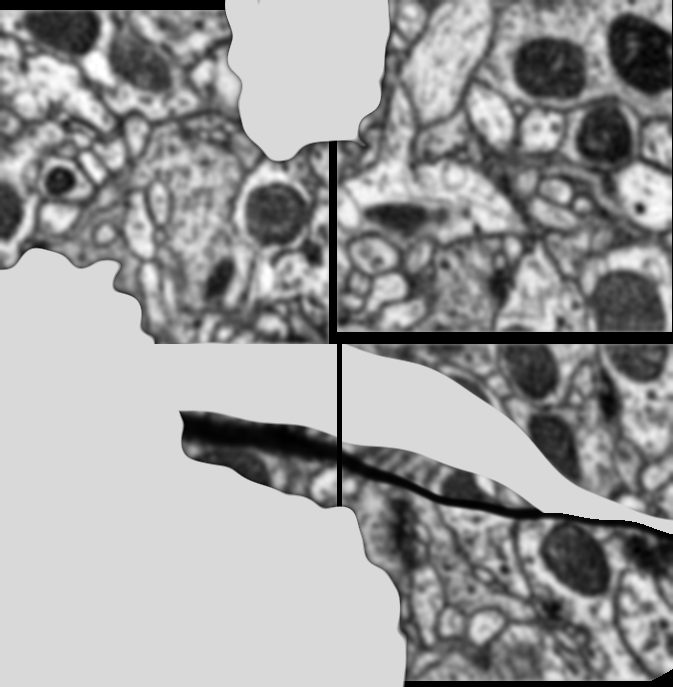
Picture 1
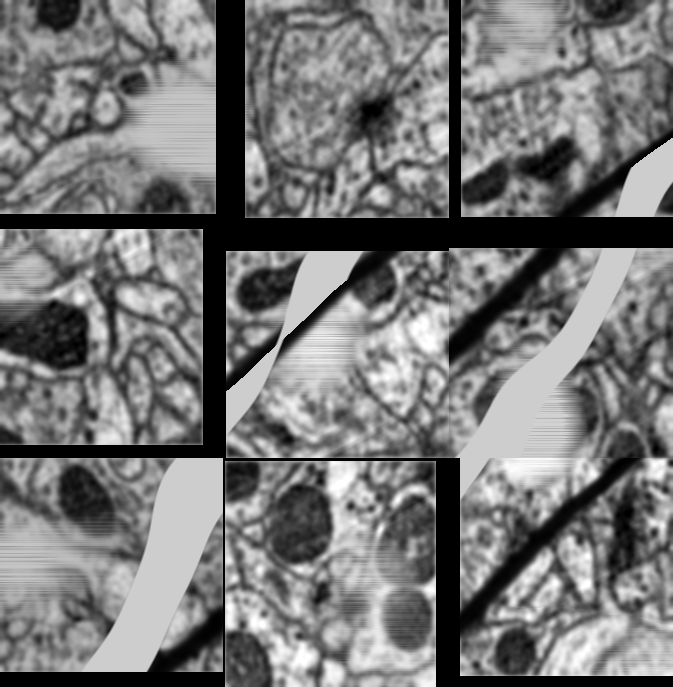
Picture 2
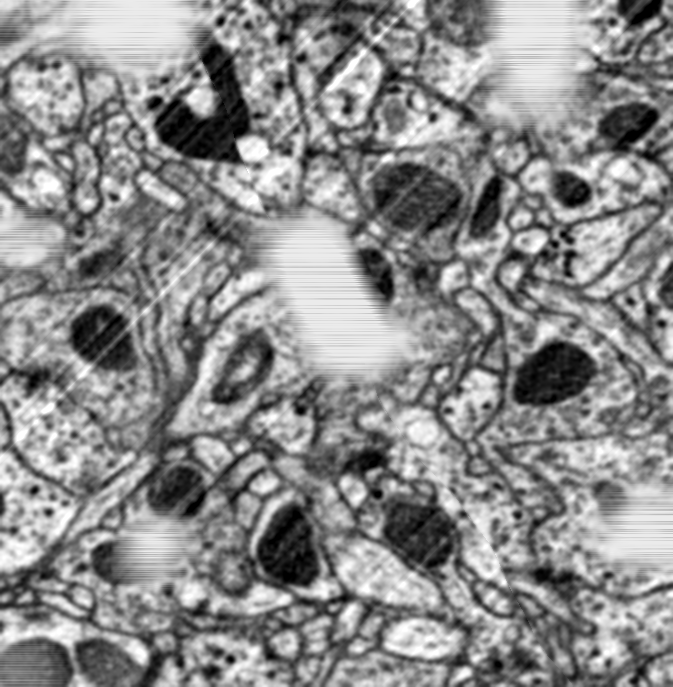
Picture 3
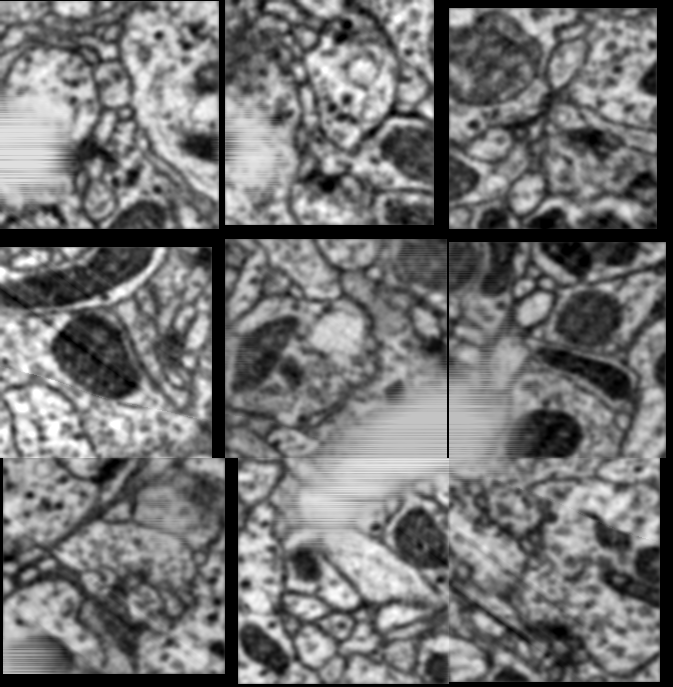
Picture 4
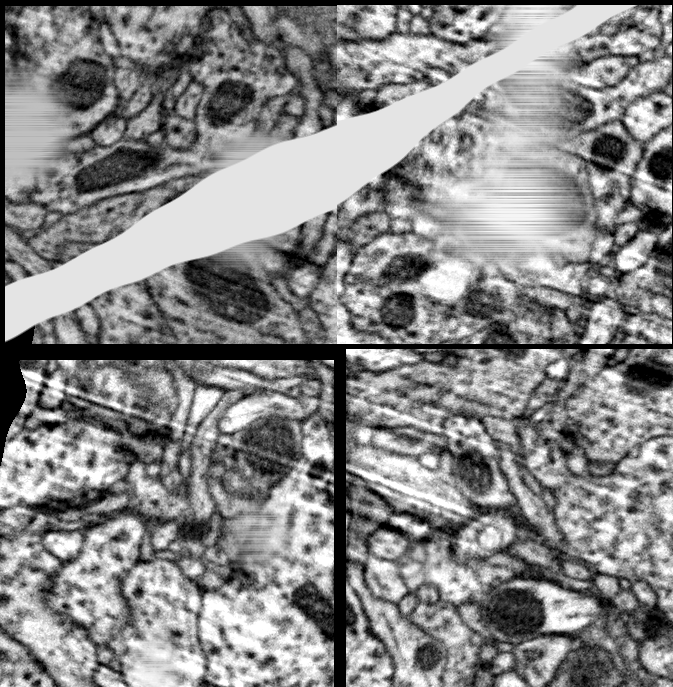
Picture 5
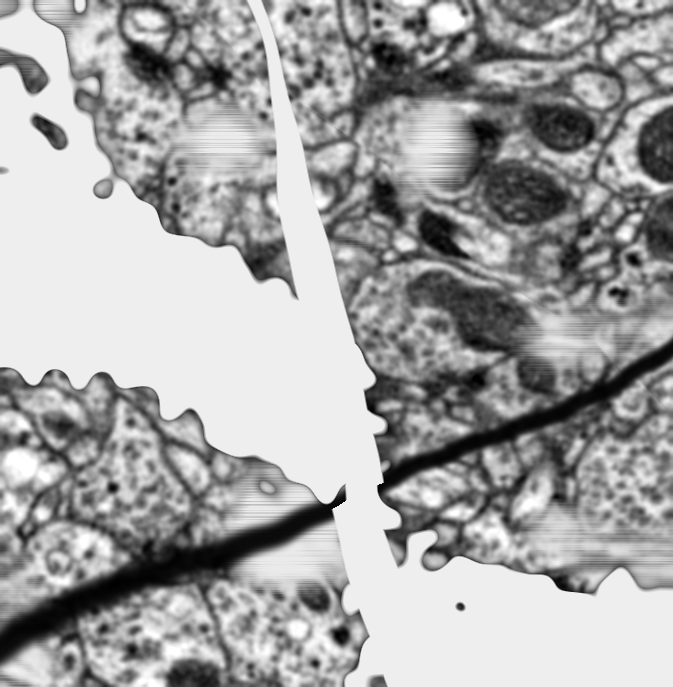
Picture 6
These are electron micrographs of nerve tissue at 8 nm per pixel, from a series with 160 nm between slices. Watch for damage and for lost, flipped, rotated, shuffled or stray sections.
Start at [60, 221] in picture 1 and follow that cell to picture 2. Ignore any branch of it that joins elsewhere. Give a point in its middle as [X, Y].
[105, 108]

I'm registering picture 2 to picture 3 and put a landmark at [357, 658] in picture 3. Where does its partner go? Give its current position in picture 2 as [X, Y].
[156, 274]

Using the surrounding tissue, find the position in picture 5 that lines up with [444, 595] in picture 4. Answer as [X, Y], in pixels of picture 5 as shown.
[505, 538]

